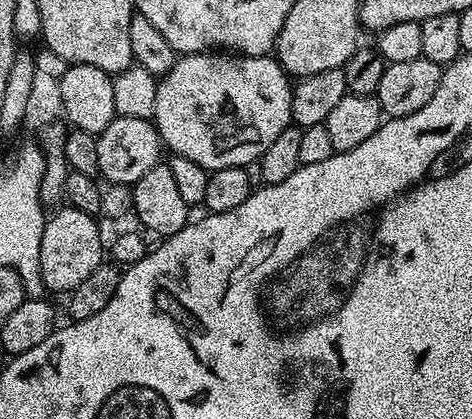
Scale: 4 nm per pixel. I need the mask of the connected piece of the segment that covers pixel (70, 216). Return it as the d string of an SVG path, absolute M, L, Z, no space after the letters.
M70 206L60 207L60 212L55 217L48 219L43 226L43 237L41 238L41 278L43 287L48 293L63 292L70 294L74 288L81 286L97 266L105 260L105 242L99 237L99 228L95 225L96 217L89 212L82 212Z

